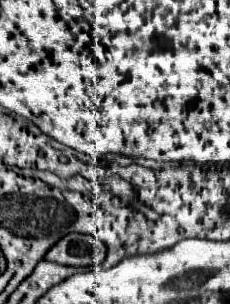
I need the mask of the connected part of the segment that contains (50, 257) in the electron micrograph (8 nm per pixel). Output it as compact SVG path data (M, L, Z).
M68 233L44 257L46 261L70 267L92 267L106 259L106 245L94 235Z

